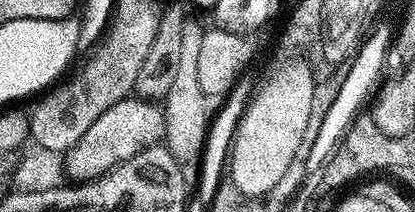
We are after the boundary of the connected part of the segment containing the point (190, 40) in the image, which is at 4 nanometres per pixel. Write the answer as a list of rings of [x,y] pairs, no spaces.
[[[193,18],[185,20],[182,47],[179,51],[178,72],[176,72],[174,83],[171,84],[170,91],[161,106],[165,124],[164,145],[171,152],[172,158],[179,164],[185,185],[189,188],[198,183],[203,148],[209,125],[209,112],[207,114],[209,100],[203,96],[202,88],[199,87],[199,76],[196,70],[205,31],[206,27],[201,26]]]

